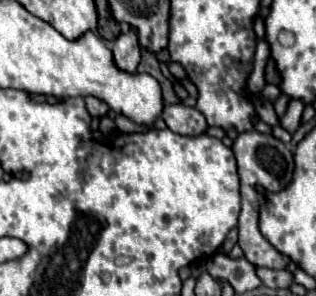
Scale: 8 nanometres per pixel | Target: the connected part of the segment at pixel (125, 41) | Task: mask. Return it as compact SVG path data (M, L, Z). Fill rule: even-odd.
M128 29L126 33L120 33L114 39L112 53L114 53L114 61L120 69L124 69L128 73L134 73L138 63L140 63L140 43L138 43L136 31Z

